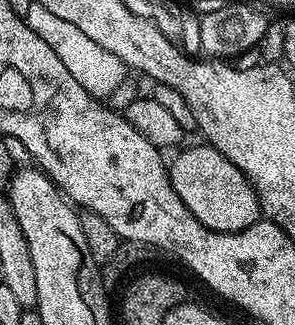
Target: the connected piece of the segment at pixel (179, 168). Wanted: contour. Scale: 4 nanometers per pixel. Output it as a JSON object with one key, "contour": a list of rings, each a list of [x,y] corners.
{"contour":[[[209,145],[201,146],[190,147],[187,151],[179,150],[179,155],[168,163],[172,189],[176,189],[176,195],[180,201],[184,201],[192,217],[196,217],[200,225],[220,233],[236,233],[259,222],[262,206],[248,177],[244,177],[244,173],[240,173],[240,169],[236,169],[236,165],[232,165],[224,153]]]}

